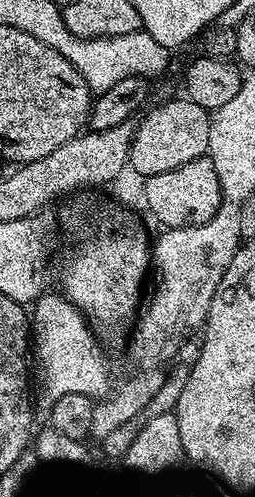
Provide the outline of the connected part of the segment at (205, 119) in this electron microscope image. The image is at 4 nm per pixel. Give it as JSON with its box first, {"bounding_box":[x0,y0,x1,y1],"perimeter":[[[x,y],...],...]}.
{"bounding_box":[128,97,209,177],"perimeter":[[[186,97],[179,98],[168,99],[157,107],[149,106],[143,112],[144,120],[136,123],[136,132],[128,154],[128,167],[136,170],[140,177],[166,173],[169,169],[178,169],[178,165],[186,165],[186,161],[203,159],[208,154],[209,111],[202,109],[202,105],[194,105],[194,101]]]}

